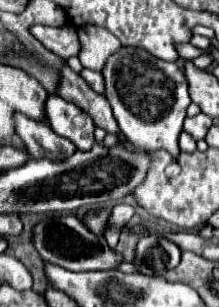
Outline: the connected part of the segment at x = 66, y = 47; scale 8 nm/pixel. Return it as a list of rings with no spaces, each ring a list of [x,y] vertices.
[[[33,25],[31,33],[57,55],[63,55],[65,59],[77,57],[81,51],[81,43],[77,39],[77,31],[73,27],[45,27],[45,25]]]

